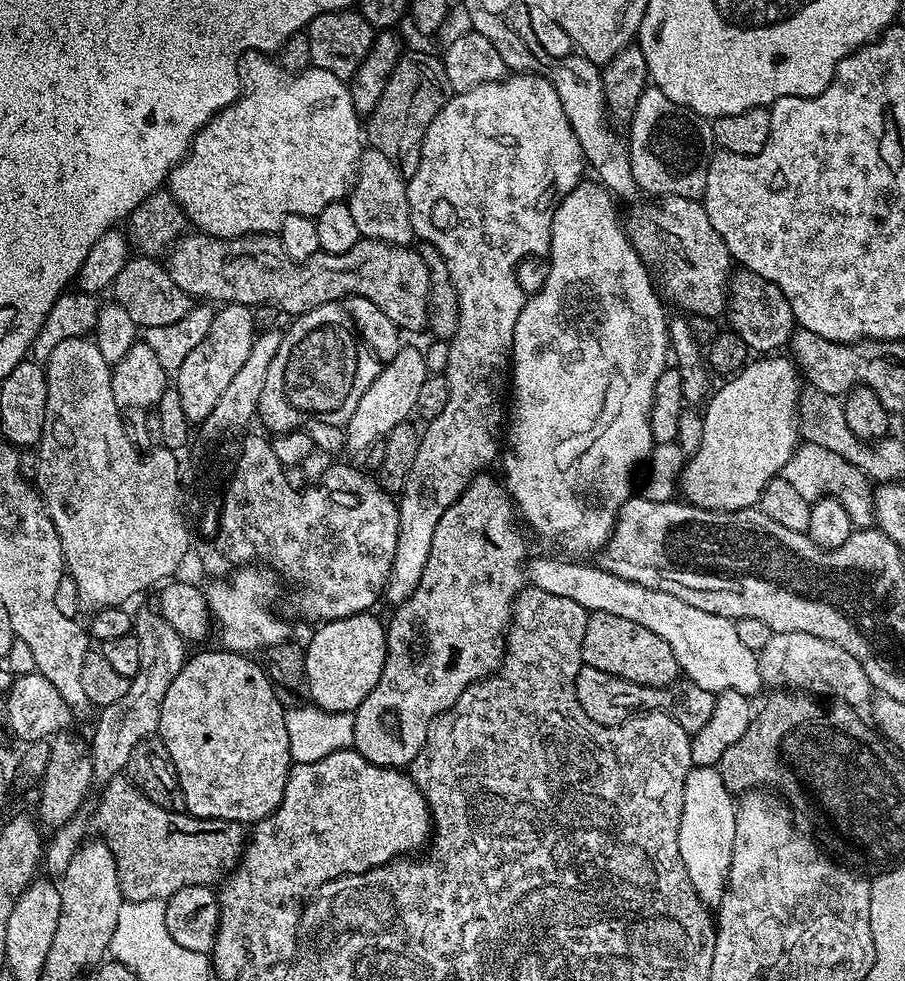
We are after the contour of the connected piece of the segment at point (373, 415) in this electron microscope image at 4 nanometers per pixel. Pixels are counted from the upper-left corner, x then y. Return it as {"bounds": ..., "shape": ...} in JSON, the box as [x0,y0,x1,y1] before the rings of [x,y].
{"bounds":[344,347,429,453],"shape":[[[400,347],[398,354],[394,354],[391,362],[385,364],[384,369],[376,375],[374,382],[370,382],[366,394],[358,398],[358,406],[354,406],[354,414],[350,414],[344,428],[347,451],[367,453],[368,448],[381,443],[390,430],[394,430],[394,426],[405,423],[411,417],[408,415],[417,411],[418,394],[429,375],[428,364],[418,349]]]}

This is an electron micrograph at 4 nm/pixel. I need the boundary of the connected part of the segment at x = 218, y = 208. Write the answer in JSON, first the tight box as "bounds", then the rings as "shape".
{"bounds":[166,51,362,240],"shape":[[[258,51],[245,52],[238,61],[238,72],[241,77],[256,76],[248,84],[248,89],[243,89],[242,94],[237,95],[236,101],[221,110],[217,116],[210,118],[206,126],[196,134],[192,140],[192,146],[188,149],[187,156],[173,168],[166,181],[167,191],[179,202],[193,225],[197,224],[199,231],[205,236],[221,236],[223,240],[229,240],[235,236],[254,236],[257,234],[279,233],[282,222],[290,214],[302,214],[316,218],[330,203],[338,203],[347,197],[354,187],[356,167],[360,165],[360,153],[362,151],[362,117],[354,110],[351,87],[345,81],[339,80],[334,74],[330,74],[321,68],[310,67],[304,72],[287,72],[275,59],[269,58],[265,53]]]}

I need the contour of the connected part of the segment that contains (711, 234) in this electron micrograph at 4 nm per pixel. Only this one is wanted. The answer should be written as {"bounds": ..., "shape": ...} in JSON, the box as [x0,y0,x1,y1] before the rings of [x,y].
{"bounds":[626,196,734,317],"shape":[[[661,196],[651,202],[626,216],[628,241],[642,262],[658,273],[663,295],[669,301],[672,299],[681,313],[723,317],[728,307],[728,281],[732,278],[734,261],[730,250],[726,250],[726,242],[722,242],[722,234],[710,226],[703,203],[677,196]]]}

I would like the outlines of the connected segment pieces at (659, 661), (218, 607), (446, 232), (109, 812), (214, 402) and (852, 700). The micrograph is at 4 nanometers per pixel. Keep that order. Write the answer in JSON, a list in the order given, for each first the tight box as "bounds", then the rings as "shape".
[{"bounds":[582,614,681,688],"shape":[[[618,614],[589,615],[586,634],[582,634],[582,658],[587,667],[651,688],[667,688],[677,683],[681,675],[674,650],[658,634],[646,630],[646,626],[638,626],[638,622],[630,622],[630,618],[618,618]]]},{"bounds":[206,566,289,654],"shape":[[[241,566],[228,573],[227,576],[223,578],[216,578],[211,581],[212,585],[207,585],[206,595],[208,598],[208,610],[211,619],[214,621],[214,628],[220,631],[220,644],[221,649],[227,650],[229,652],[243,652],[245,654],[257,654],[256,652],[263,653],[265,650],[272,648],[275,644],[285,643],[289,639],[288,636],[288,624],[284,620],[280,620],[280,616],[275,612],[272,607],[276,604],[276,595],[280,592],[280,584],[282,585],[281,579],[277,576],[277,573],[273,571],[271,567],[268,566]]]},{"bounds":[383,72,586,606],"shape":[[[521,72],[519,74],[509,75],[503,80],[495,80],[494,82],[486,82],[482,86],[474,86],[474,90],[466,90],[465,92],[457,92],[452,94],[448,101],[446,101],[444,108],[440,113],[437,114],[437,117],[434,118],[432,123],[429,126],[429,129],[426,130],[425,140],[422,142],[421,146],[421,161],[418,162],[418,170],[412,177],[406,180],[408,185],[408,201],[410,202],[410,218],[412,219],[412,230],[413,233],[423,243],[434,246],[434,250],[438,250],[438,254],[442,254],[442,258],[446,258],[446,266],[450,269],[450,278],[454,282],[454,290],[458,290],[458,302],[460,303],[460,321],[458,322],[458,330],[456,335],[452,337],[450,341],[450,347],[452,349],[448,352],[448,369],[446,369],[446,375],[449,382],[449,401],[446,403],[446,408],[443,410],[442,414],[436,418],[436,420],[427,421],[426,427],[423,429],[422,435],[420,437],[420,445],[418,446],[418,458],[414,458],[414,470],[410,470],[410,478],[406,482],[402,495],[398,500],[398,507],[400,509],[400,529],[398,530],[398,546],[394,550],[394,562],[392,563],[392,569],[388,575],[388,585],[384,587],[383,599],[385,601],[389,600],[392,603],[392,606],[399,606],[404,603],[404,601],[410,598],[410,594],[418,586],[418,582],[422,578],[422,570],[426,566],[426,558],[430,558],[430,542],[434,542],[434,526],[438,526],[438,518],[442,518],[442,514],[446,514],[446,510],[459,496],[464,495],[464,492],[468,489],[468,484],[475,476],[481,475],[485,471],[484,468],[487,464],[492,464],[498,457],[501,455],[500,444],[502,448],[502,437],[506,432],[506,404],[504,408],[504,396],[506,400],[506,389],[510,384],[510,361],[512,358],[512,339],[514,338],[514,326],[518,322],[518,314],[522,314],[524,309],[524,301],[526,299],[526,291],[520,285],[520,280],[516,277],[516,267],[523,262],[527,256],[532,256],[535,252],[540,252],[540,254],[547,253],[548,245],[552,243],[552,214],[557,204],[560,201],[566,198],[566,194],[570,194],[570,190],[574,190],[582,182],[582,177],[580,176],[586,172],[586,161],[584,155],[582,154],[582,146],[578,146],[578,138],[574,138],[574,130],[570,126],[570,122],[566,118],[566,110],[562,110],[562,98],[558,98],[558,90],[554,90],[554,86],[549,82],[547,76],[537,76],[531,72]]]},{"bounds":[96,774,246,902],"shape":[[[124,774],[113,776],[103,788],[96,808],[96,824],[116,859],[120,894],[125,901],[167,902],[186,886],[215,885],[239,864],[246,843],[245,825],[166,810],[150,802]]]},{"bounds":[174,304,258,422],"shape":[[[246,304],[223,305],[213,315],[210,322],[210,334],[186,354],[186,362],[174,373],[174,386],[178,390],[178,398],[182,398],[182,410],[186,410],[186,418],[190,422],[202,422],[218,406],[218,398],[226,394],[226,386],[234,379],[234,374],[246,362],[246,354],[250,354],[250,346],[258,329],[254,312]]]},{"bounds":[758,632,874,710],"shape":[[[773,632],[770,642],[758,654],[758,659],[760,679],[765,685],[773,684],[770,685],[773,689],[827,694],[857,710],[863,709],[863,704],[868,706],[873,703],[874,689],[866,670],[862,670],[862,662],[858,662],[854,654],[842,650],[842,646],[826,642],[826,638],[801,632]]]}]

